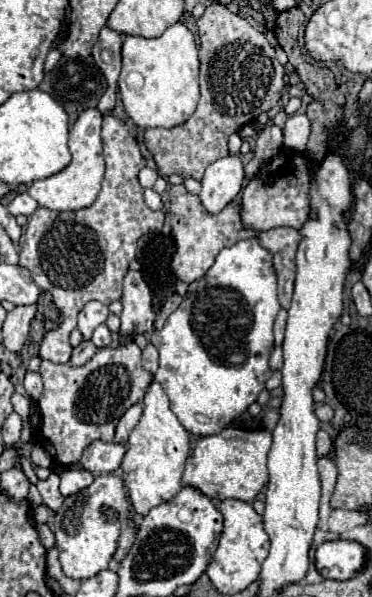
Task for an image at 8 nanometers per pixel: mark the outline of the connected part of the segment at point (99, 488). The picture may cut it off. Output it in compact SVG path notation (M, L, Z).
M112 473L98 475L90 487L64 499L64 505L54 517L54 535L62 571L68 577L82 581L108 569L108 563L118 547L118 535L130 517L128 507L124 483Z

